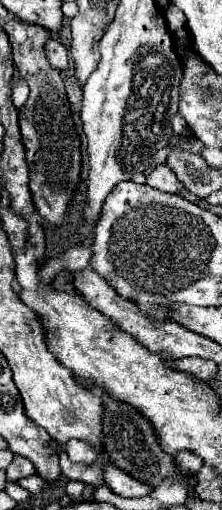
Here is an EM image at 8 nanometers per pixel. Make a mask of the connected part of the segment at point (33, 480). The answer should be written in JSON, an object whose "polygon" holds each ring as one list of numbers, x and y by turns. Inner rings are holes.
{"polygon":[[33,474,33,476,29,476,29,478,23,478,19,484,21,484,23,488,27,488,31,494,39,494,39,492,43,490,43,486,45,486,43,478,37,476,37,474]]}

